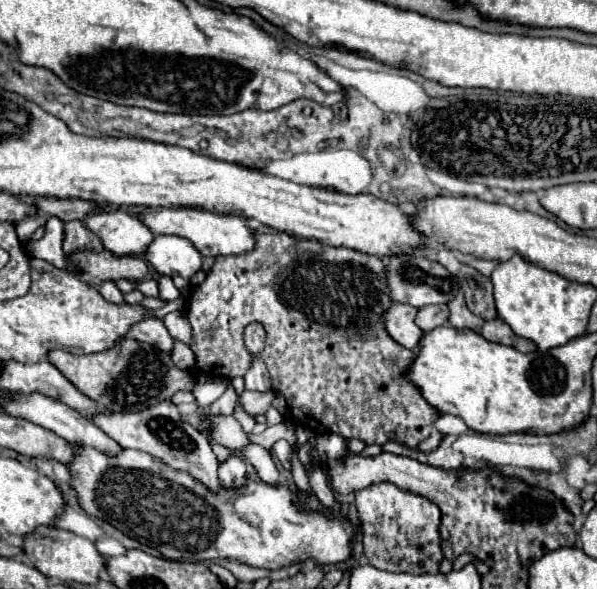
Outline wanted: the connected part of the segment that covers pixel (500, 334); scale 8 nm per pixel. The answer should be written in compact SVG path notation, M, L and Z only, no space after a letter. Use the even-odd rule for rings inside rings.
M495 317L495 319L489 319L485 321L485 325L481 327L481 335L487 339L487 341L493 341L493 343L499 343L499 345L511 345L511 347L517 347L521 353L531 353L533 351L533 343L529 339L523 339L523 337L517 337L511 327L501 321L501 317Z

